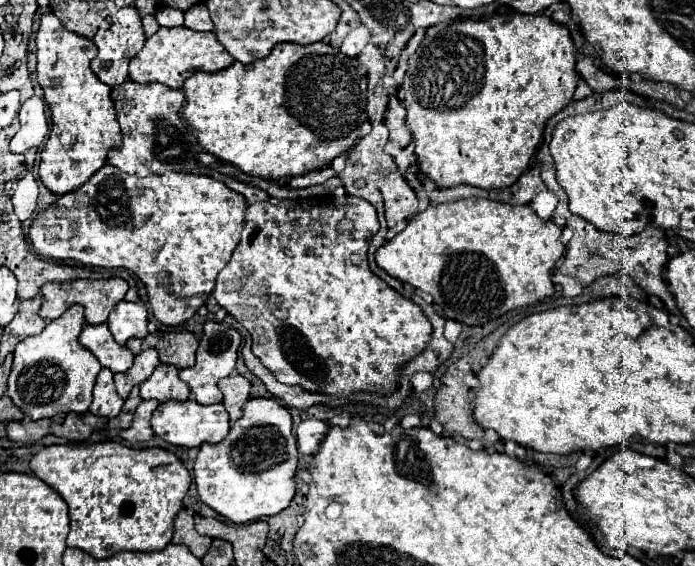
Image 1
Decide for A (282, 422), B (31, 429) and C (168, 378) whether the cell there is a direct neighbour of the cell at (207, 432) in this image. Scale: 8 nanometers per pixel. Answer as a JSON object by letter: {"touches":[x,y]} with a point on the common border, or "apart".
{"A":{"touches":[216,443]},"B":"apart","C":{"touches":[175,400]}}

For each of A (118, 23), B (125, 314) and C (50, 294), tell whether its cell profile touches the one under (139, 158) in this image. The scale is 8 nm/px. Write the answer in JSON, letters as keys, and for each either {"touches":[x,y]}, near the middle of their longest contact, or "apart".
{"A":{"touches":[120,84]},"B":"apart","C":"apart"}

